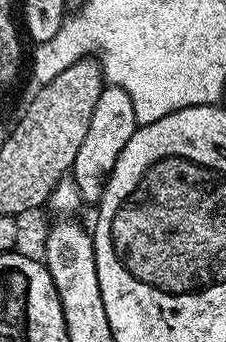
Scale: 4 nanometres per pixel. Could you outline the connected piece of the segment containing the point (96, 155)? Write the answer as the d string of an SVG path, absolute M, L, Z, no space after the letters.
M110 84L104 85L101 96L97 96L97 108L93 108L93 120L89 120L89 133L77 152L77 160L71 166L71 174L84 203L95 204L103 197L103 189L107 187L109 176L117 164L117 156L121 156L136 129L135 105L129 92Z

